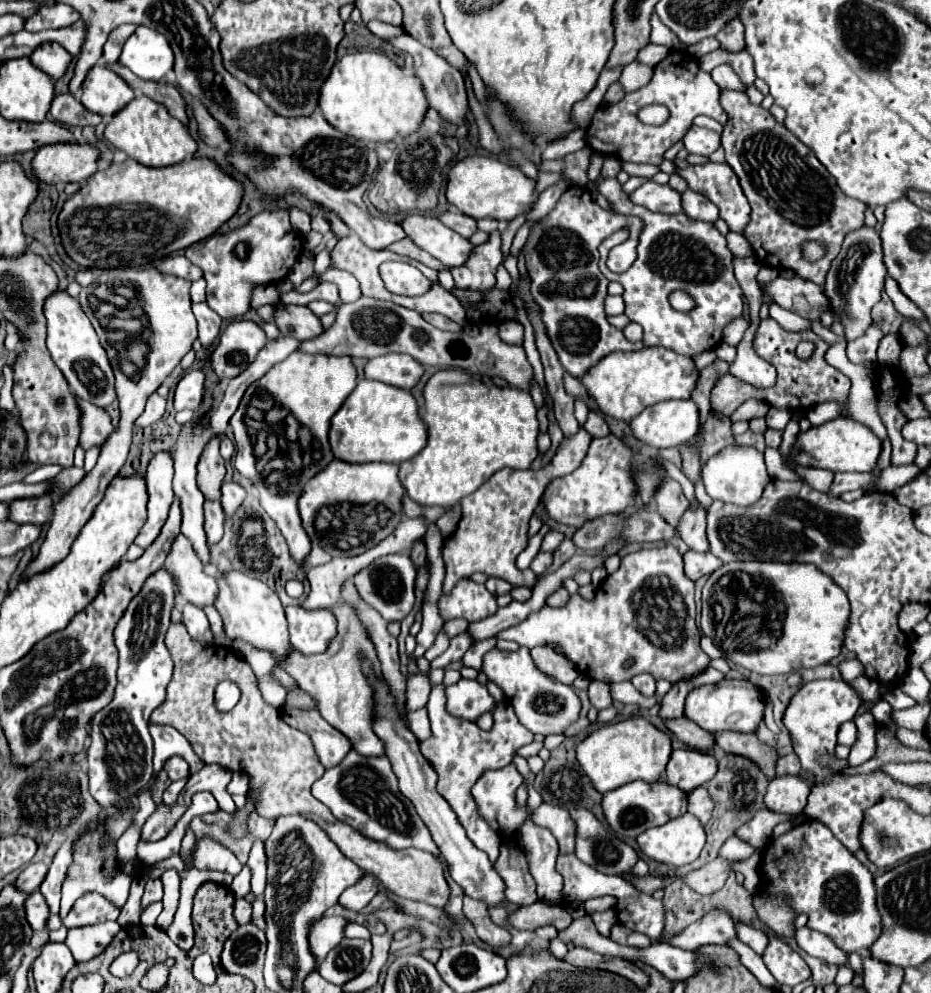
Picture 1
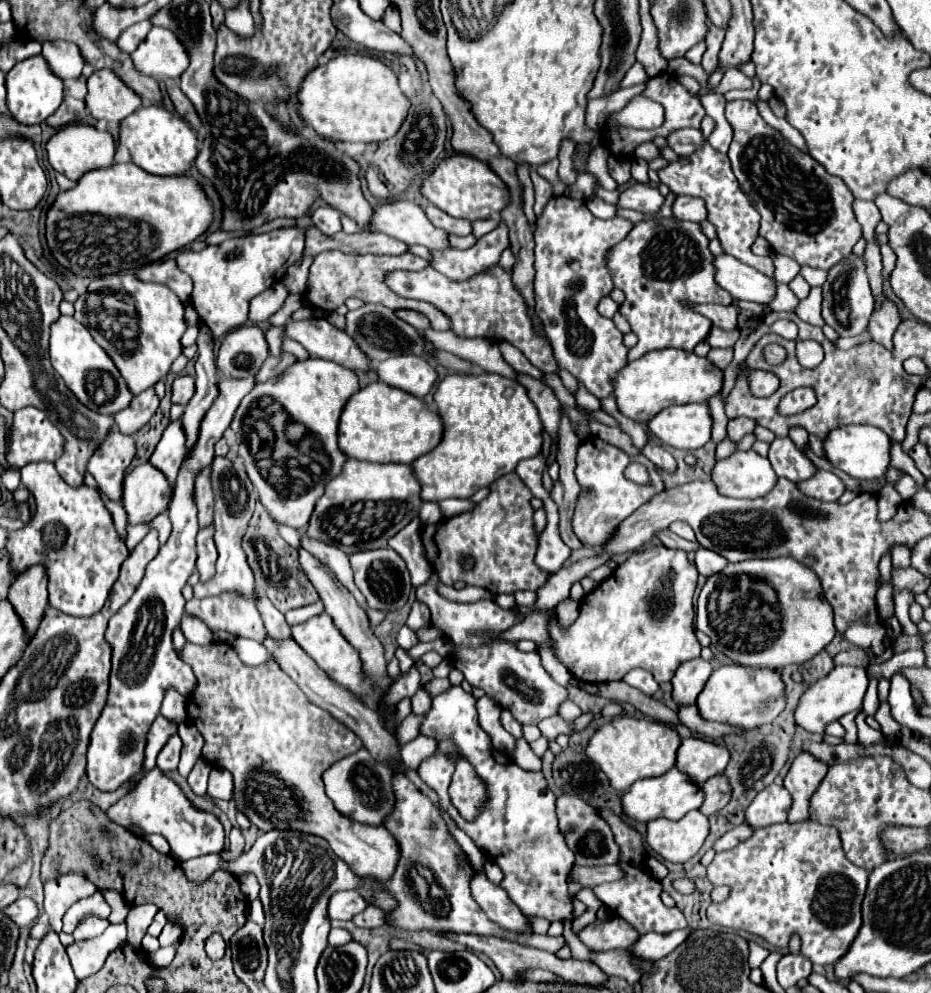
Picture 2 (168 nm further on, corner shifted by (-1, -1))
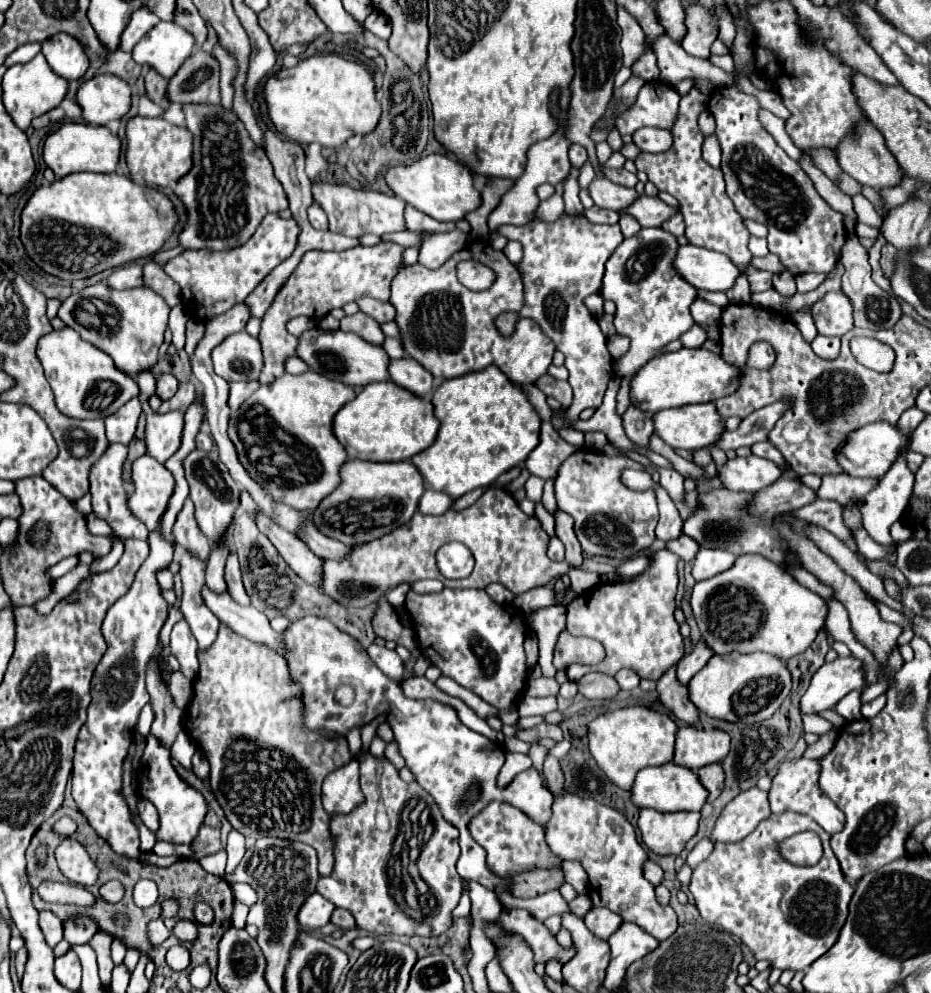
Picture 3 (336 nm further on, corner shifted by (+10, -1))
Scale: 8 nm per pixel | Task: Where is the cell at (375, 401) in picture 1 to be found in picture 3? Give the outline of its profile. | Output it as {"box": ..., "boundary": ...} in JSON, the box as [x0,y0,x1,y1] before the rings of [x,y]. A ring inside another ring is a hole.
{"box":[334,382,440,462],"boundary":[[[376,382],[348,402],[334,418],[334,434],[348,452],[348,458],[374,462],[410,460],[426,450],[438,434],[440,422],[428,398],[420,398],[394,382]]]}

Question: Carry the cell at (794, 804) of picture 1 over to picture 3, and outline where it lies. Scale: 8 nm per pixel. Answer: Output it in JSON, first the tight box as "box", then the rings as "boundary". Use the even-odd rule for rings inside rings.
{"box":[710,786,770,844],"boundary":[[[756,786],[750,790],[744,790],[742,794],[732,798],[720,814],[722,816],[716,820],[710,838],[716,844],[740,842],[758,826],[760,820],[770,816],[768,794]]]}

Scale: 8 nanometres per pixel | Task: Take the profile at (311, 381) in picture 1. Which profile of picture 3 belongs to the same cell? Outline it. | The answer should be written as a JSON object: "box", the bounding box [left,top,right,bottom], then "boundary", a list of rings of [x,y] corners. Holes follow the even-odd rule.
{"box":[228,370,356,512],"boundary":[[[312,370],[292,376],[284,374],[280,380],[274,380],[268,386],[260,386],[236,414],[230,416],[228,434],[238,450],[240,462],[250,472],[250,476],[278,502],[284,502],[296,510],[314,512],[314,508],[324,500],[324,496],[332,494],[340,484],[340,468],[348,460],[344,446],[336,440],[332,432],[332,420],[336,412],[354,400],[356,392],[350,386],[328,380]]]}

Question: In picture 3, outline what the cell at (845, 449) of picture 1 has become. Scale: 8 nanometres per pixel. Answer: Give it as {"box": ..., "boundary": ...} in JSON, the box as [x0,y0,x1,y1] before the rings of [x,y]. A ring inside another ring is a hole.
{"box":[838,422,910,478],"boundary":[[[874,422],[874,424],[868,424],[848,436],[846,444],[838,452],[838,462],[850,476],[880,478],[892,468],[892,464],[900,458],[900,454],[904,450],[908,450],[908,442],[910,442],[908,436],[904,436],[898,426],[888,424],[888,422]]]}

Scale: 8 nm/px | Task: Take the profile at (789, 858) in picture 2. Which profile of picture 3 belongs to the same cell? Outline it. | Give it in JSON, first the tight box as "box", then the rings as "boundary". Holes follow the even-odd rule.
{"box":[688,812,854,972],"boundary":[[[796,812],[768,816],[768,820],[762,820],[758,828],[742,842],[716,844],[708,860],[704,860],[692,872],[692,880],[688,888],[696,900],[696,908],[700,916],[709,925],[736,934],[752,950],[756,960],[768,960],[772,968],[794,970],[794,972],[806,970],[814,960],[818,960],[834,946],[846,922],[848,904],[854,894],[854,888],[844,880],[840,864],[830,848],[830,834],[826,834],[810,816],[796,814]],[[802,830],[812,830],[822,840],[824,856],[816,866],[792,866],[778,854],[778,842]]]}

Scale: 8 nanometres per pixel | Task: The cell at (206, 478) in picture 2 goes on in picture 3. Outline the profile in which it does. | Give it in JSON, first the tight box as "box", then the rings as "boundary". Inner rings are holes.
{"box":[172,498,210,562],"boundary":[[[186,498],[184,508],[180,510],[176,524],[172,528],[172,536],[174,536],[174,544],[184,548],[186,552],[194,554],[196,558],[200,558],[202,562],[208,560],[210,554],[210,544],[208,538],[200,532],[196,518],[194,518],[194,504],[190,498]]]}

